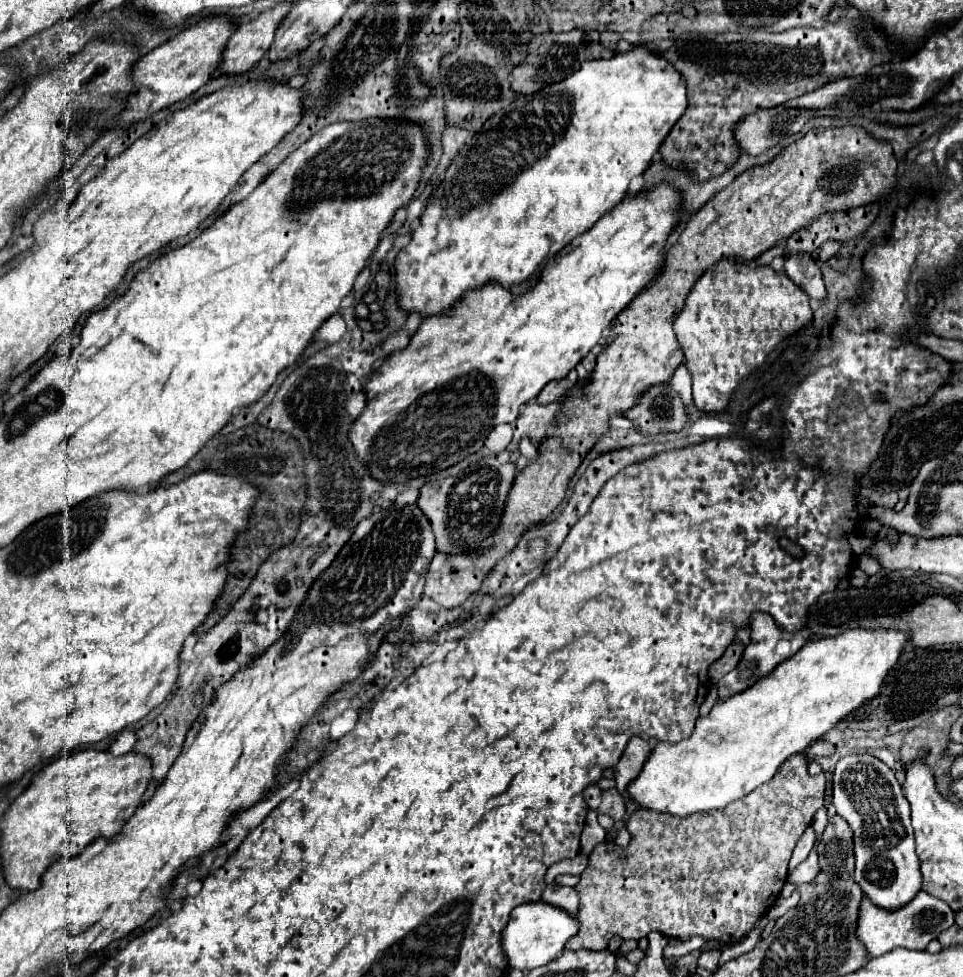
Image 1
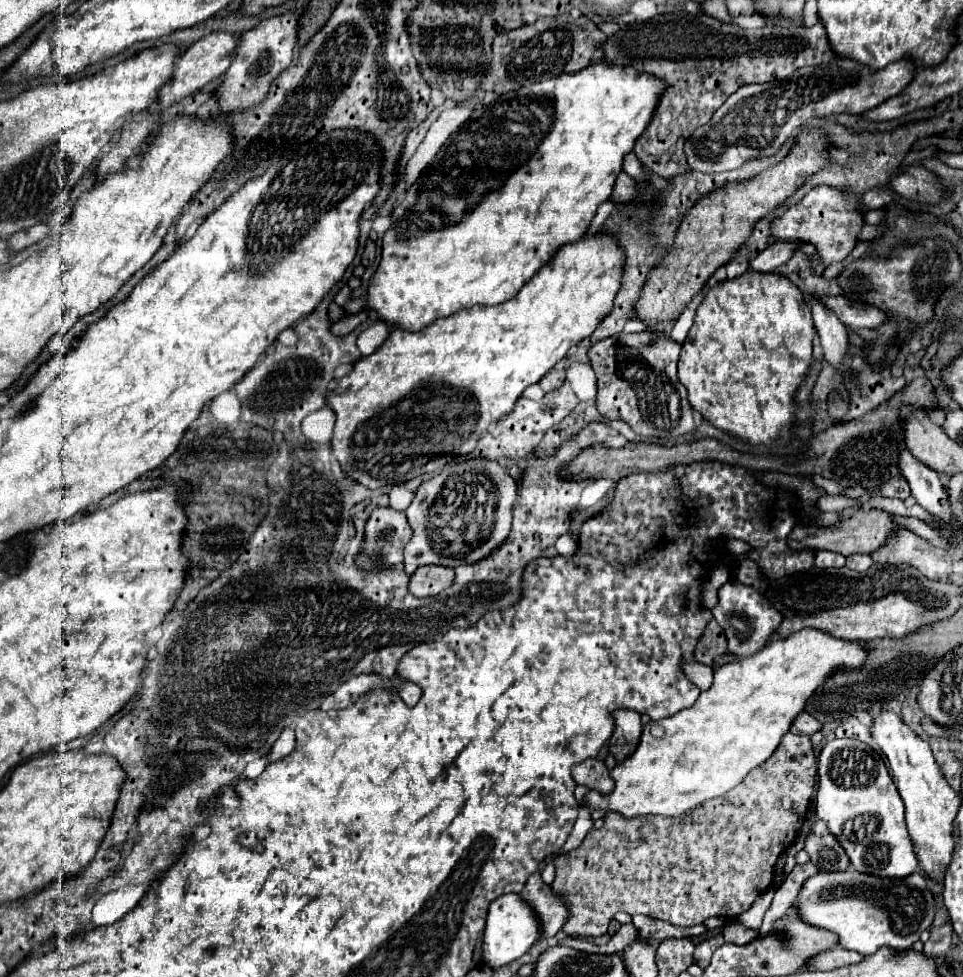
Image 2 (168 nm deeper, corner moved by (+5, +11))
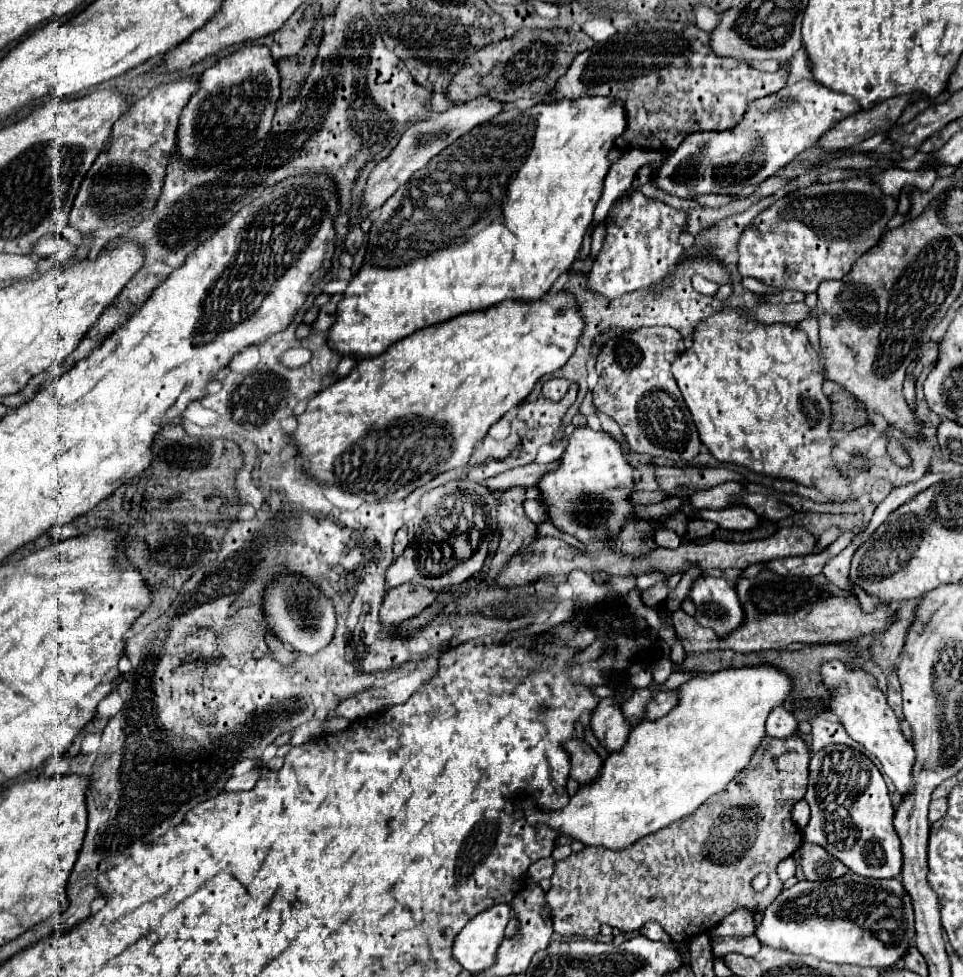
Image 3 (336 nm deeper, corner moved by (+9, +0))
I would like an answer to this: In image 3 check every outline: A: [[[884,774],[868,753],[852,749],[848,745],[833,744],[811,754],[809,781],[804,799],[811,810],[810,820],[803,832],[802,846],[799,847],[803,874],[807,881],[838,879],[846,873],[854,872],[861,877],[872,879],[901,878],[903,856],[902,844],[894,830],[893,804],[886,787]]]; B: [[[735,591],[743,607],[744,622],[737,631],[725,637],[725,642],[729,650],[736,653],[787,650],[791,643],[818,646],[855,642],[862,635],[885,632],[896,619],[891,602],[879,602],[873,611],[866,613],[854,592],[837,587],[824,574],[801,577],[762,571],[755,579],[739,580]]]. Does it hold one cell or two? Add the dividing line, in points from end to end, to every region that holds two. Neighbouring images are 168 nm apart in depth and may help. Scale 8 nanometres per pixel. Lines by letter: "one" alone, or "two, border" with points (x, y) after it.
A: two, border (803, 840), (813, 842), (827, 850), (849, 871)
B: one

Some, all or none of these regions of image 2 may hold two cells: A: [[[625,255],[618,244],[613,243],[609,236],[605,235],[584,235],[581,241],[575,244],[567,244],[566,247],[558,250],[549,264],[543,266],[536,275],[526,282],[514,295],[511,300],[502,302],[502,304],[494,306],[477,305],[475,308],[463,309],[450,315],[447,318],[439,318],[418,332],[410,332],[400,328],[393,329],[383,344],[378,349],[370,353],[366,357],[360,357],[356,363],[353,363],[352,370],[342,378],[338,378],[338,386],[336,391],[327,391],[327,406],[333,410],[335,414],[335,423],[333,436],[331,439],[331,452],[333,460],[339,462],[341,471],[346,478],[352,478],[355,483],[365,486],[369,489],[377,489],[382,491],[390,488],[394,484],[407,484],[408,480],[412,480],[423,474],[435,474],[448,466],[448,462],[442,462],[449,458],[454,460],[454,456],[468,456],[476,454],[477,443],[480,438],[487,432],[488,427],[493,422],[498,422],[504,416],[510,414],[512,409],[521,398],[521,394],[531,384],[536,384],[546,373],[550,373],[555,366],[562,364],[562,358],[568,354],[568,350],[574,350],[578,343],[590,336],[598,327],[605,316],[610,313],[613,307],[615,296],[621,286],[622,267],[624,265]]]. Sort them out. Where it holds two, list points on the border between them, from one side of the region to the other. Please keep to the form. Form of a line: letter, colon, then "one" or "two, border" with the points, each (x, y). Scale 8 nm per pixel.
A: one

